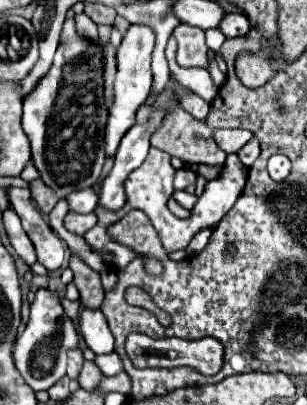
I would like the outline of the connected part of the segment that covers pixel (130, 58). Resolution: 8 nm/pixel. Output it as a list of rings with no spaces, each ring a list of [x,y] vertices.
[[[129,25],[123,35],[123,41],[117,49],[117,75],[115,75],[115,97],[109,107],[109,119],[105,125],[105,153],[113,157],[121,135],[135,125],[135,113],[143,105],[151,89],[151,53],[155,49],[155,35],[149,25]]]

